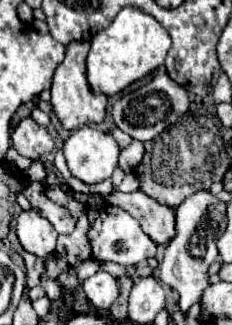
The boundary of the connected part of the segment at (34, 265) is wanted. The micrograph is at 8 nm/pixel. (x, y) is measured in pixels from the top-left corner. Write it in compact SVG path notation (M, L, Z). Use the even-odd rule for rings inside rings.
M23 250L21 254L23 254L23 260L25 260L25 265L27 268L26 286L28 293L31 288L38 285L41 280L41 276L43 276L43 274L46 274L46 261L39 260L37 256L33 256L33 254L25 252L25 250Z

